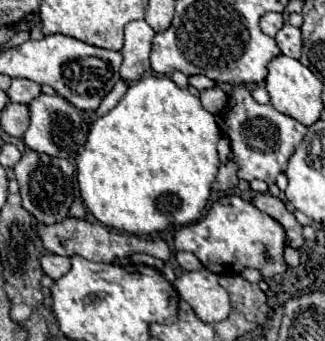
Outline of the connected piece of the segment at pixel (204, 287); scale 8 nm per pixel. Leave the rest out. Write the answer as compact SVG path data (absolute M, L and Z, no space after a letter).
M204 267L198 271L184 271L174 281L174 287L204 323L218 323L228 317L228 291L218 283L218 275L212 271Z

